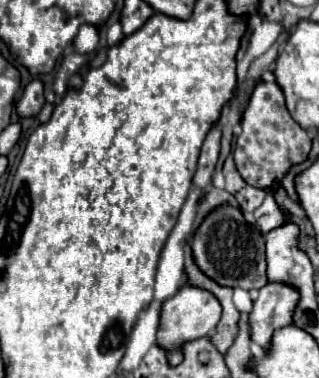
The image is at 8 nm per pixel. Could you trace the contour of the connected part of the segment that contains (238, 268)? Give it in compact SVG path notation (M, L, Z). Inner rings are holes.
M218 206L216 210L212 210L196 230L192 240L196 264L206 276L210 276L222 286L246 288L246 290L260 290L268 282L264 280L266 272L264 248L266 246L262 232L252 224L248 224L242 212L232 206Z

